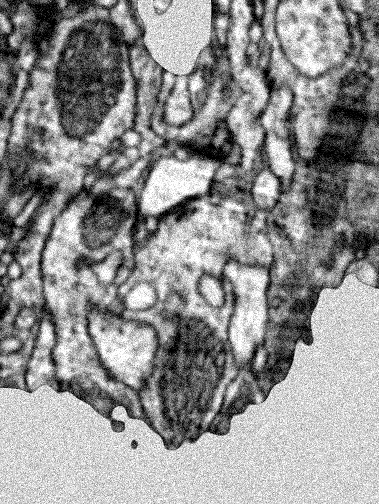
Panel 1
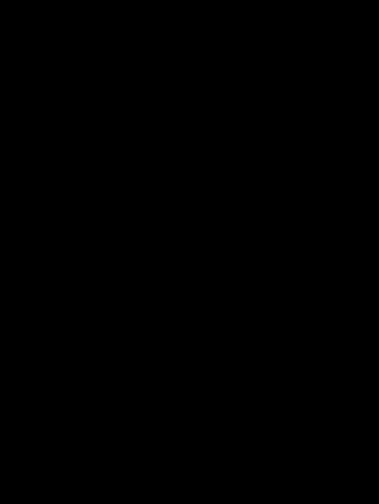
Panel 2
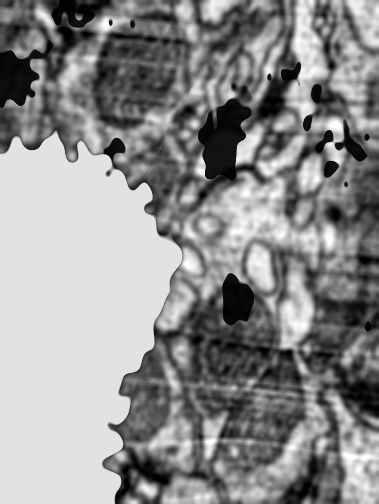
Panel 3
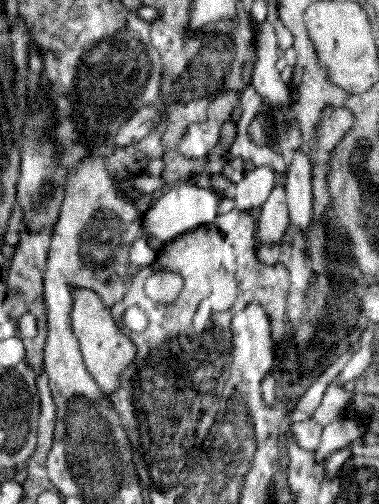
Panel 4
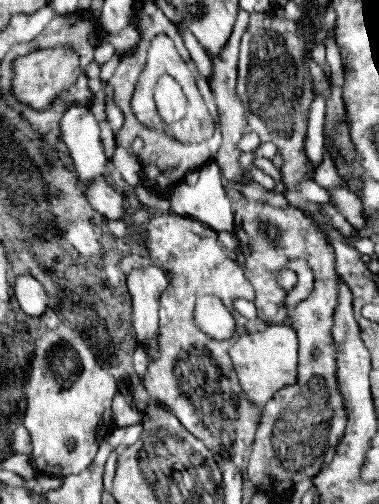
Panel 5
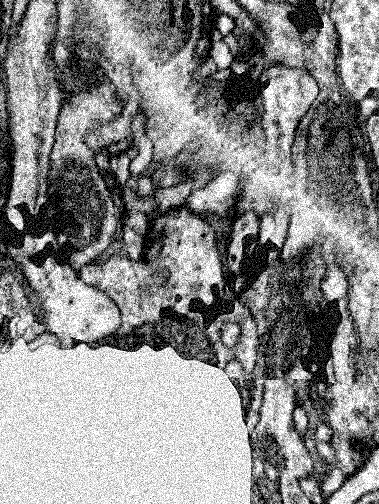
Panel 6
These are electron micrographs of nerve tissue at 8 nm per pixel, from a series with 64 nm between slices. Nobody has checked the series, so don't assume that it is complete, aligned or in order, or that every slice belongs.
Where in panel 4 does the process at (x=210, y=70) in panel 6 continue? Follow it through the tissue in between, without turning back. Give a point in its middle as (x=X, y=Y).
(x=251, y=102)

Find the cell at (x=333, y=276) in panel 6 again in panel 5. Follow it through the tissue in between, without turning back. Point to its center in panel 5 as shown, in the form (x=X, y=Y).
(x=31, y=294)

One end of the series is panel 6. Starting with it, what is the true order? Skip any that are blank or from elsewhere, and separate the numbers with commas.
6, 4, 3, 1, 5

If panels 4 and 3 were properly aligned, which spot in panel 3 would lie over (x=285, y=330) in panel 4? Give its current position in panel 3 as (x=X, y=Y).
(x=318, y=306)

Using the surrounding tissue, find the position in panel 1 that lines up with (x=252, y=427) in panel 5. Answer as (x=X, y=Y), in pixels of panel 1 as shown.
(x=157, y=419)

